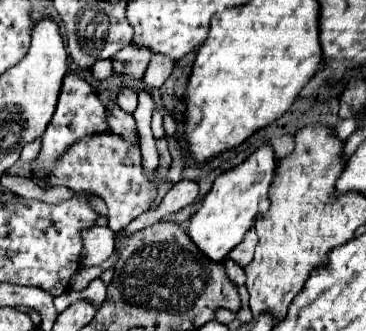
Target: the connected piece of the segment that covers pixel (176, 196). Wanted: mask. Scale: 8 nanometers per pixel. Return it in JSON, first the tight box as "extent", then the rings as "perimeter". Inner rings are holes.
{"extent":[120,179,198,235],"perimeter":[[[184,179],[184,181],[180,181],[180,183],[176,183],[176,185],[172,185],[172,187],[168,189],[168,193],[164,195],[162,203],[160,203],[154,211],[148,211],[148,213],[140,215],[138,219],[134,219],[134,221],[132,221],[126,229],[122,229],[120,233],[132,235],[132,233],[136,233],[136,231],[140,231],[140,229],[144,229],[144,227],[150,227],[150,225],[158,223],[162,217],[166,217],[166,215],[170,215],[170,213],[176,213],[176,211],[192,205],[196,199],[198,199],[198,183]]]}

